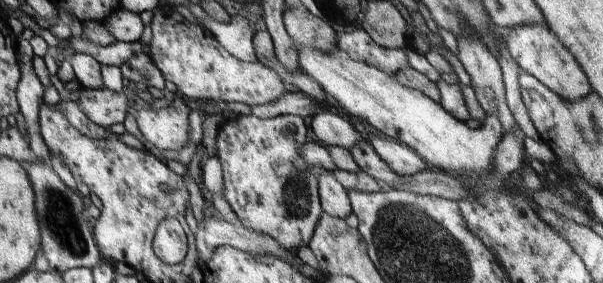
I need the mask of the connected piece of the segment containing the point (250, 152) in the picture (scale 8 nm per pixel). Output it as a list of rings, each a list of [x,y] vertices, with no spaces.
[[[250,114],[241,115],[237,120],[225,120],[219,126],[216,136],[217,155],[224,169],[225,195],[232,209],[245,227],[272,235],[289,251],[296,251],[302,245],[310,245],[314,231],[324,214],[318,175],[313,173],[313,169],[300,152],[302,145],[305,145],[305,137],[309,135],[308,127],[301,116],[293,114],[274,118],[260,118]]]

